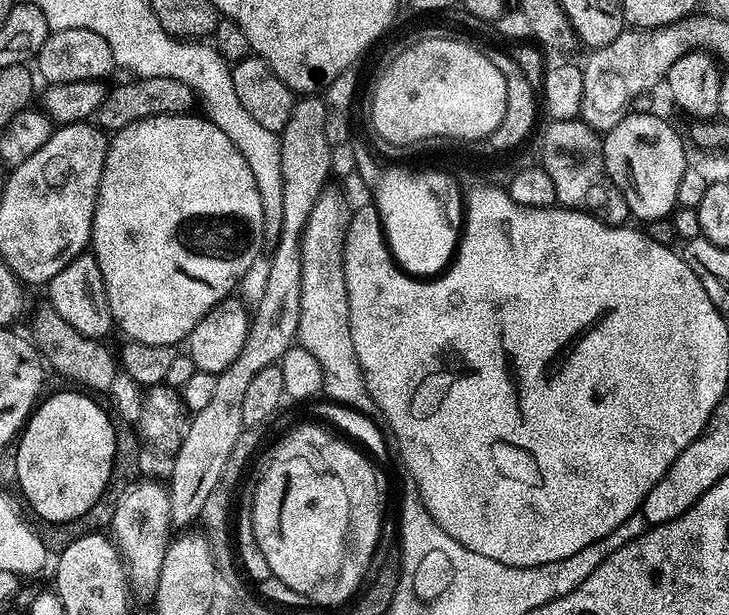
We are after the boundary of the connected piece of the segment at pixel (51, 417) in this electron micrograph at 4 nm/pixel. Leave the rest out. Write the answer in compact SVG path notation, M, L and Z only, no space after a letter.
M80 390L72 391L76 392L60 392L49 400L41 399L38 407L28 417L15 445L18 492L28 499L29 506L37 512L35 515L39 519L49 520L55 524L64 524L67 520L86 514L86 510L90 510L90 506L98 502L98 498L108 485L116 453L114 430L108 412L100 409L91 400L93 399L91 395Z

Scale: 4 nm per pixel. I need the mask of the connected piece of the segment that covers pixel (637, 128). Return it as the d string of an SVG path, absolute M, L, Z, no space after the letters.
M629 111L618 126L602 136L608 177L626 198L629 213L641 222L671 217L677 207L682 174L690 167L683 138L658 115Z

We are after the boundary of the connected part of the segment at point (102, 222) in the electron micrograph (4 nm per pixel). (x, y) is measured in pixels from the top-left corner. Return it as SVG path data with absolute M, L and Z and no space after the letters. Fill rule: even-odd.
M203 115L151 116L120 129L108 142L90 241L90 251L98 262L98 270L102 270L102 282L106 286L106 298L115 327L121 328L128 340L146 342L154 346L176 346L179 345L179 340L180 343L187 341L188 335L194 330L194 326L198 326L198 322L202 322L205 314L215 304L221 304L235 293L232 291L235 290L236 283L251 270L252 263L259 258L260 251L264 248L265 217L262 198L258 194L258 182L254 182L254 174L250 174L246 158L242 158L234 142L230 142L230 138L226 138L226 134L222 134L222 130L218 130L218 126L211 124Z

